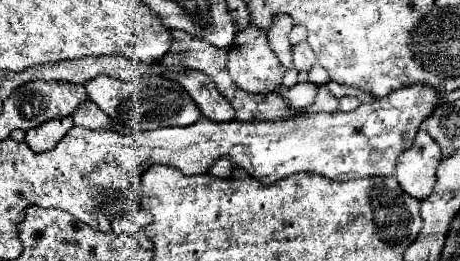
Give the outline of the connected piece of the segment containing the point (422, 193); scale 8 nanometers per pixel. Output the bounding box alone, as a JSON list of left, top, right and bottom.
[397,129,441,199]

